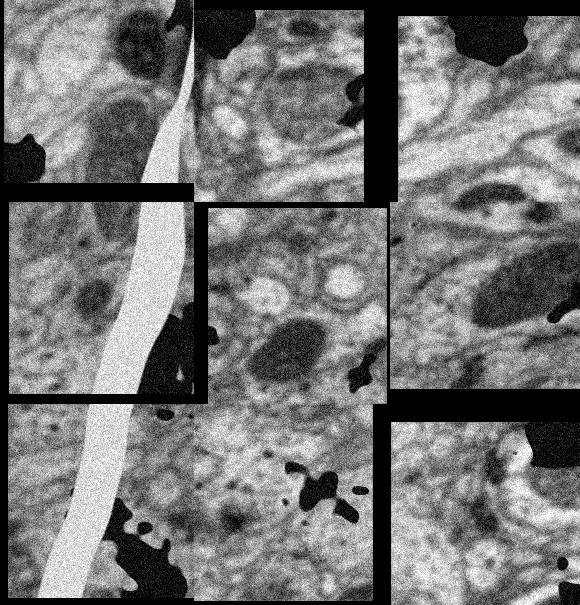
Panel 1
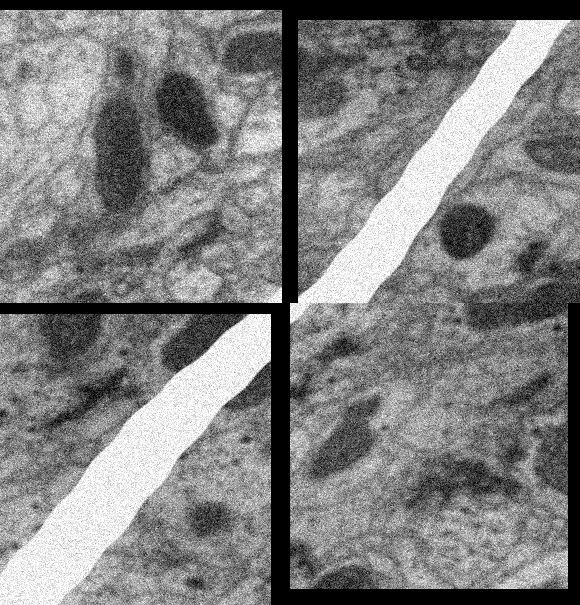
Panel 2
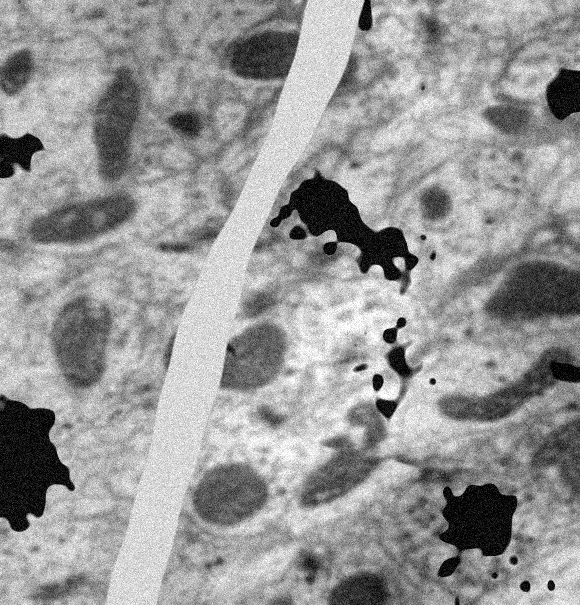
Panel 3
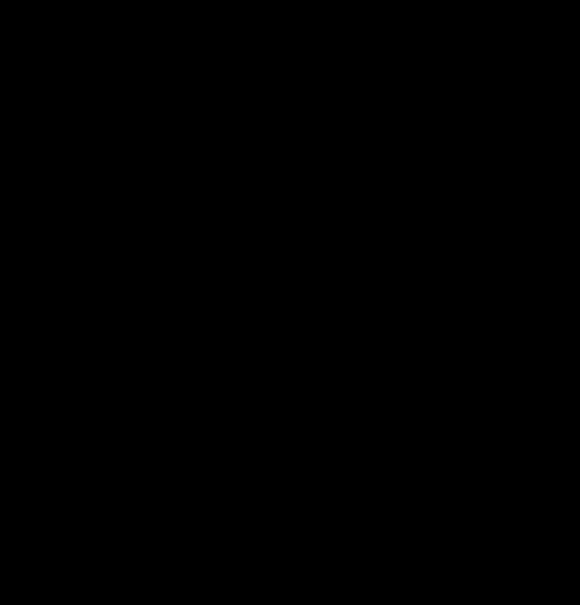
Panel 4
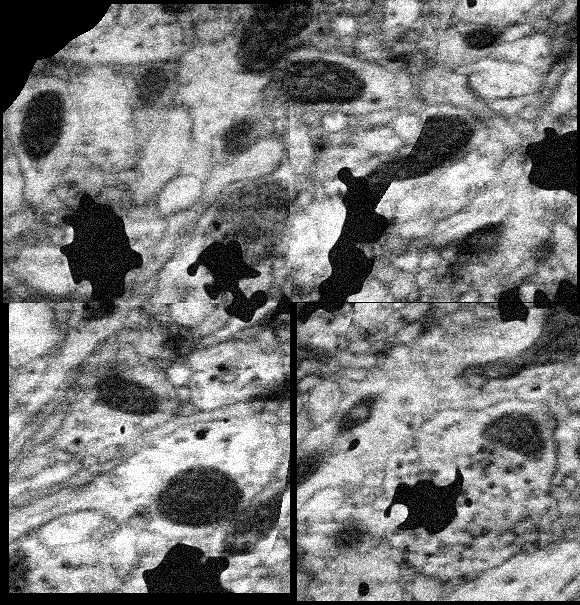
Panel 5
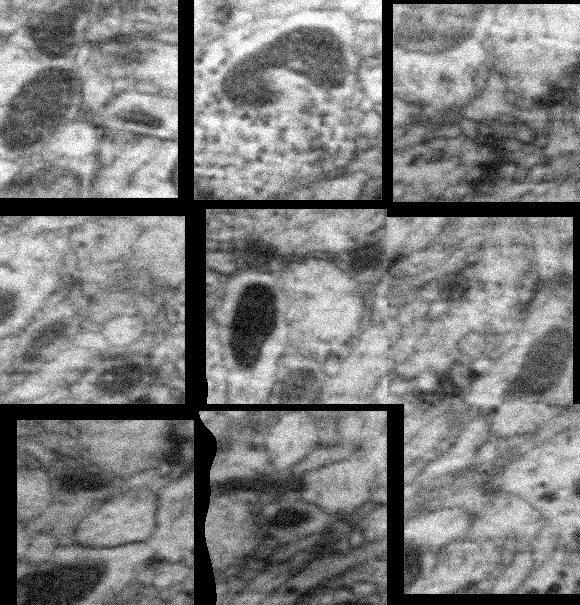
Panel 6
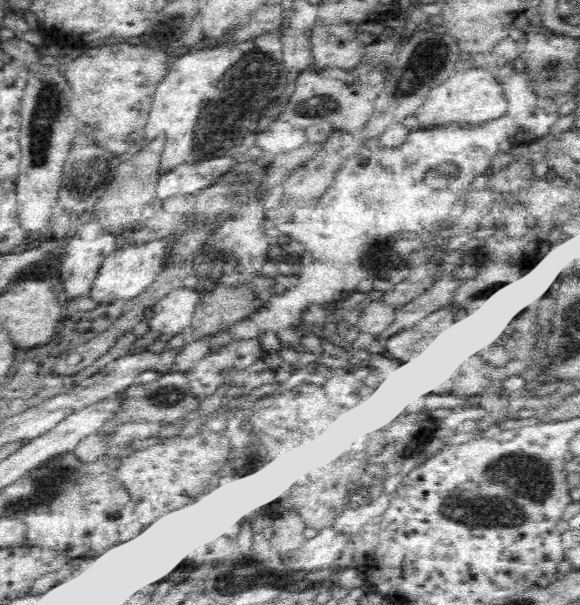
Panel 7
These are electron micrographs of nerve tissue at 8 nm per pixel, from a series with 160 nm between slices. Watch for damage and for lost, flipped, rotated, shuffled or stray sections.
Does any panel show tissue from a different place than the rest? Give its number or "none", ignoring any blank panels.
none

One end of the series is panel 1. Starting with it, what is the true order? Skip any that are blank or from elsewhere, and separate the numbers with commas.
1, 2, 3, 5, 6, 7

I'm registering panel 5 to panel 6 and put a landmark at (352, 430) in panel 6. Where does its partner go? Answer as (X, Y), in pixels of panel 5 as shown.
(153, 244)

